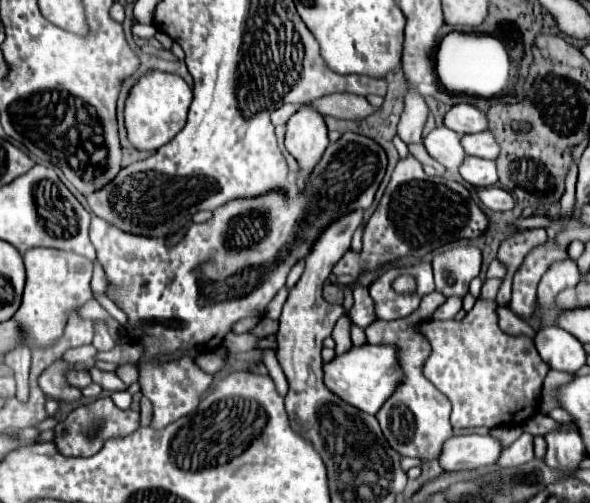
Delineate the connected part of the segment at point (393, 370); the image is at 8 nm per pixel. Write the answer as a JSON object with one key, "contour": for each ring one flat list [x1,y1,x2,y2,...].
{"contour":[[373,344,351,346,345,354,339,354,331,362,323,364,325,386,341,400,349,402,351,406,367,414,377,414,377,410,383,406,389,394,393,394,393,390,399,386,401,378,403,372,397,364,397,352,393,346,373,346]]}

